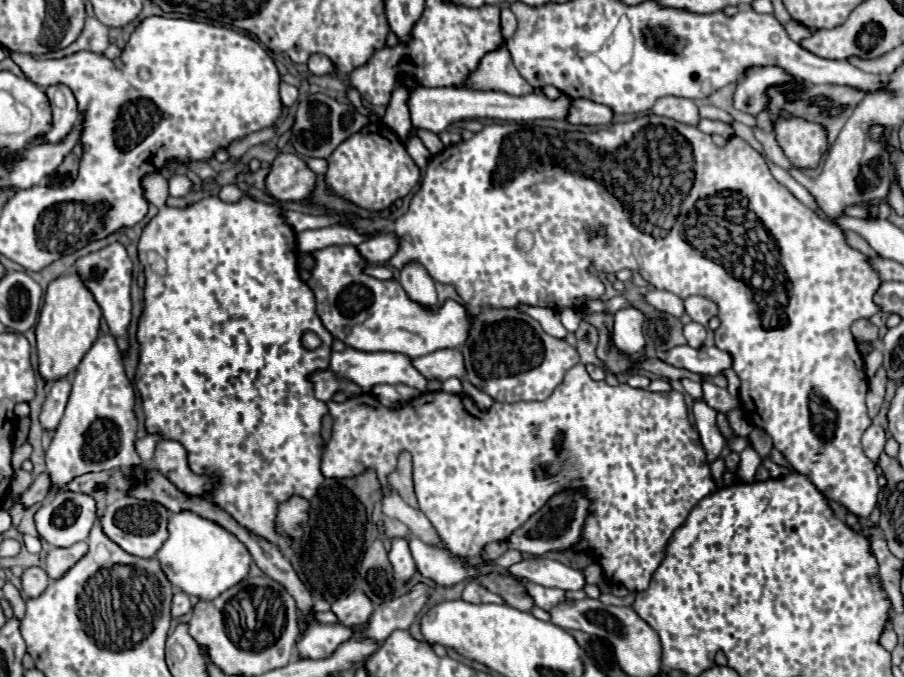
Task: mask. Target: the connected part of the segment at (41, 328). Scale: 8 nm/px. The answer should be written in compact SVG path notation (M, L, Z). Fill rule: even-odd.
M68 275L52 281L44 295L42 313L36 325L36 341L38 341L38 361L40 375L46 383L66 379L74 373L90 351L92 343L98 339L102 311L94 301L92 293L82 285L78 275Z

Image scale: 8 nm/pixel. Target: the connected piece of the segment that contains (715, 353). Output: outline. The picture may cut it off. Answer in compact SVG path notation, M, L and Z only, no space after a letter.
M678 345L668 351L658 351L656 357L674 367L684 367L684 369L688 369L692 373L700 373L704 377L714 377L732 365L730 355L720 351L718 347L692 349L690 345Z

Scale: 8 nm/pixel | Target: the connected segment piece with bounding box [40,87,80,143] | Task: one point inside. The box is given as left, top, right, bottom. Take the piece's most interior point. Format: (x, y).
(65, 117)

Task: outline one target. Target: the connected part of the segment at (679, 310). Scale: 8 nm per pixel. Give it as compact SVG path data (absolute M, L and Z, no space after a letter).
M650 289L646 295L644 295L646 303L652 305L654 309L658 311L664 311L668 315L676 315L678 319L684 315L684 301L668 291L660 291L660 289Z

